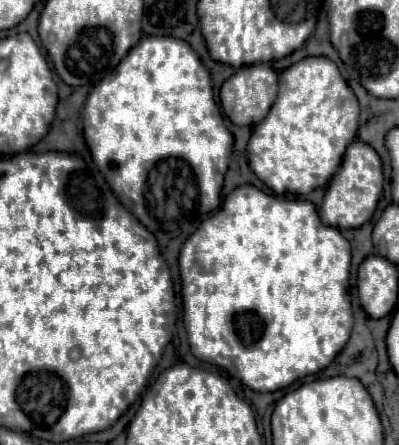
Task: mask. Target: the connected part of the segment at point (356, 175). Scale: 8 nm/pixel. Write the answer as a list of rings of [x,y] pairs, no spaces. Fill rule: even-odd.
[[[355,140],[349,144],[349,148],[343,156],[341,170],[333,176],[333,180],[327,186],[327,194],[323,198],[319,216],[321,216],[323,224],[339,228],[339,230],[359,228],[371,220],[371,216],[377,208],[381,190],[383,190],[383,172],[381,172],[381,160],[377,156],[377,152],[369,144]]]

